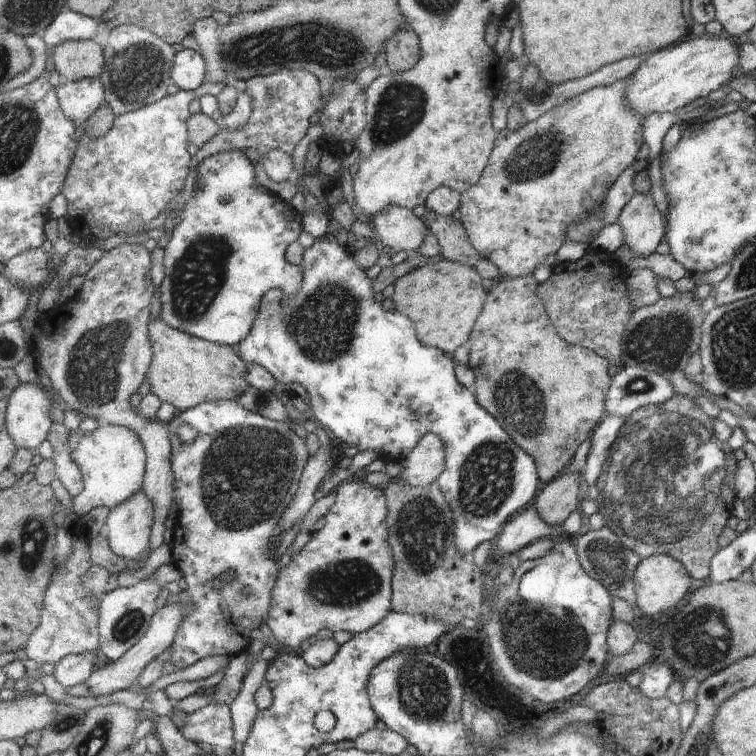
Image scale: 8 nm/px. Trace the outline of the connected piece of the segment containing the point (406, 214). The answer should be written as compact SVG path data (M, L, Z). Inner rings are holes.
M400 205L388 207L374 217L373 228L379 235L380 240L386 245L391 253L402 252L406 250L410 254L420 254L418 250L424 246L426 236L430 234L429 225L423 217L416 216L414 209L409 209Z

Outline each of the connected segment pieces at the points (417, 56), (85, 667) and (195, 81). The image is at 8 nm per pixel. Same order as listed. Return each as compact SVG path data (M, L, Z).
M400 29L387 44L387 62L394 73L405 73L415 69L421 63L422 55L422 39L414 29Z
M84 654L67 656L57 664L56 678L66 688L87 683L94 674L97 665L94 659Z
M182 49L173 68L175 84L185 91L194 91L208 81L207 58L199 51Z

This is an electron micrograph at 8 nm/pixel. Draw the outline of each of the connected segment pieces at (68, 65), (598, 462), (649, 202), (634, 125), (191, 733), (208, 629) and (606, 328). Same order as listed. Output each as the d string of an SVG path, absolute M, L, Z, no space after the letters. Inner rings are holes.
M96 40L68 41L51 50L64 80L99 79L107 69L105 48Z
M606 415L602 418L599 425L591 433L591 447L586 458L586 464L582 468L583 478L589 485L596 484L610 446L614 444L618 431L628 417L615 417Z
M635 194L618 215L623 244L636 257L656 253L656 247L664 238L665 216L654 205L651 195Z
M627 80L615 82L609 87L596 87L588 92L579 94L543 114L536 120L526 123L526 126L516 132L502 129L497 136L496 146L489 158L489 164L481 175L481 179L468 191L461 194L459 206L463 227L467 229L467 235L472 246L478 251L480 257L487 258L498 268L502 277L525 277L532 275L534 270L544 264L548 254L556 254L558 249L565 243L565 232L570 225L579 223L588 213L604 204L605 194L609 191L621 172L624 172L635 160L636 154L642 146L643 135L641 134L642 118L635 114L630 107L625 105L623 94Z
M212 702L183 718L181 731L190 740L200 744L211 744L226 754L238 744L235 735L235 720L231 706Z
M215 400L201 404L192 410L178 412L174 419L166 423L166 426L169 428L173 442L172 462L176 480L175 487L177 488L175 490L176 500L179 505L179 517L176 520L177 524L174 528L174 537L171 544L172 563L182 572L187 584L186 589L181 590L177 595L172 594L171 599L167 601L167 605L179 603L187 607L184 613L183 623L180 625L176 640L171 646L172 656L170 660L176 668L184 670L184 668L190 668L190 666L198 664L200 660L204 660L204 658L208 658L208 656L226 654L233 658L242 654L244 651L248 651L253 641L252 637L250 637L252 636L252 632L254 632L256 628L259 630L259 628L264 626L264 622L267 622L273 604L273 590L277 587L277 582L281 575L280 570L282 570L282 566L280 566L280 562L278 562L278 558L276 558L276 552L274 552L272 544L274 544L274 538L276 538L278 528L281 528L281 523L285 518L286 511L289 510L294 499L297 498L298 491L301 490L301 482L302 479L305 478L305 472L312 454L310 454L310 448L308 448L306 440L300 438L300 436L290 428L289 423L266 418L257 412L248 410L248 408L238 401ZM186 423L192 425L198 431L198 438L191 444L182 442L180 436L178 436L178 428ZM230 570L236 573L236 578L231 583L225 584L222 589L214 588L212 586L212 580L216 580L218 576L222 576L222 574L226 574L226 572L230 572Z
M589 246L588 252L580 260L556 265L550 277L538 285L536 294L562 340L594 351L611 365L620 365L623 332L634 312L625 285L628 275L628 269L613 258L613 253L595 251Z

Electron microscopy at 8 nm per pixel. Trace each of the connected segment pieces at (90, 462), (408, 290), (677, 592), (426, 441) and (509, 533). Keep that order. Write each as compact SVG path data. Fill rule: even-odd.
M101 426L91 435L86 435L81 428L78 428L71 436L71 447L74 460L82 468L87 484L86 490L74 499L73 504L75 512L82 518L98 507L114 510L145 488L149 456L141 437L128 427Z
M446 258L414 269L395 283L393 302L395 309L409 316L417 325L420 340L426 345L452 354L458 347L466 346L478 314L485 306L486 292L482 278L472 267Z
M657 554L641 559L634 571L637 604L644 616L652 616L668 609L676 609L694 590L695 583L681 562L673 556Z
M436 433L426 435L402 464L405 468L400 478L402 482L424 488L438 483L447 467L445 440Z
M533 508L524 509L514 520L505 524L502 536L498 536L498 540L493 544L493 552L501 555L504 560L511 554L517 554L528 544L546 537L558 538L558 534L562 532L561 526L548 526Z

